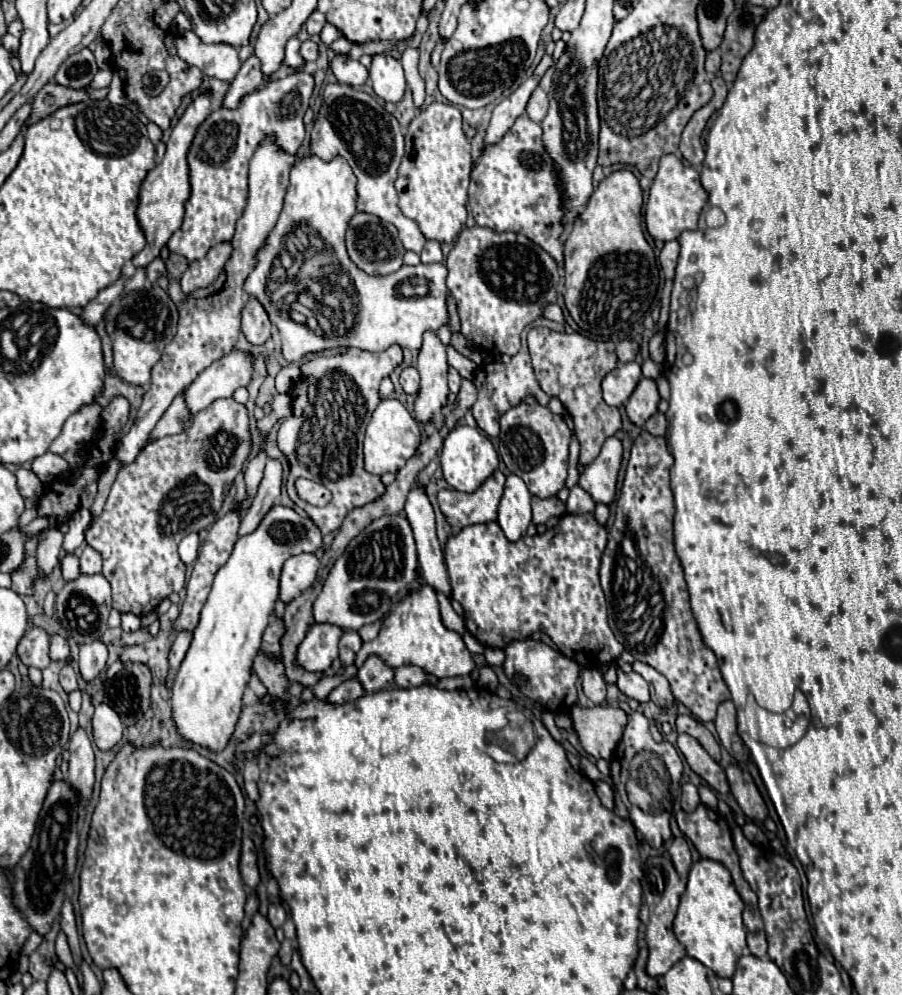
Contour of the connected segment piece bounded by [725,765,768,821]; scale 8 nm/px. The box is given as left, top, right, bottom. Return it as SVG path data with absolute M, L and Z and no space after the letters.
M727 765L725 767L727 773L727 781L731 785L731 793L735 797L735 801L739 803L739 807L743 809L743 813L753 819L753 821L763 821L768 818L768 809L761 797L761 793L757 791L753 779L749 773L741 771L735 765Z

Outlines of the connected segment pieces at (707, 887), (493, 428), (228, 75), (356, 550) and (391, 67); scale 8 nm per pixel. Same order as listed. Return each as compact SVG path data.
M701 859L689 871L687 889L673 921L673 933L685 945L689 957L701 961L719 977L733 977L737 961L747 947L747 929L743 925L741 913L743 901L733 885L731 873L717 861Z
M539 317L539 319L533 321L531 325L527 325L527 329L523 331L523 337L521 337L521 339L523 339L523 347L521 347L521 351L519 351L517 355L513 355L513 357L509 359L509 363L501 363L501 361L497 361L497 363L487 363L487 365L481 365L481 367L475 371L473 381L475 381L477 389L479 389L479 399L477 399L475 405L473 405L473 417L475 417L477 425L479 425L479 429L483 429L487 435L497 435L497 433L499 433L499 425L497 425L499 417L503 415L503 411L507 411L507 409L519 405L519 403L523 401L523 397L532 395L537 403L543 406L547 406L551 399L551 397L541 389L539 381L537 381L535 373L533 373L531 357L529 357L529 351L527 351L527 331L533 329L533 327L549 327L549 329L559 331L559 333L565 331L561 323L549 321L549 319L545 319L545 317Z
M185 31L177 37L177 53L189 65L199 67L205 75L233 81L239 73L241 61L237 49L231 45L203 45L193 31Z
M403 515L375 519L333 563L323 583L323 591L313 603L313 621L337 625L343 631L359 631L363 625L377 621L383 613L395 607L411 589L419 589L421 581L415 575L417 565L409 521Z
M373 55L373 63L369 67L369 79L371 87L387 103L399 103L405 95L405 75L403 67L397 59L393 57L383 57L383 55Z

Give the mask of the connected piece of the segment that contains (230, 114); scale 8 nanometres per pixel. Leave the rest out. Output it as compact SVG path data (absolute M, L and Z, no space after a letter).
M293 73L279 81L263 83L259 89L241 97L237 109L215 109L197 129L197 135L187 153L191 197L185 203L185 217L179 231L167 243L169 253L183 255L187 261L197 261L207 255L217 243L233 239L235 221L241 217L247 201L247 169L259 143L275 137L275 145L295 155L305 139L303 115L313 93L313 77Z

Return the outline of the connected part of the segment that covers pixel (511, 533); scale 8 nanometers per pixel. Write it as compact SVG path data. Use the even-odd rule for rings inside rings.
M507 477L505 493L501 497L497 513L497 523L509 541L519 541L527 533L527 527L531 523L531 493L521 477Z

